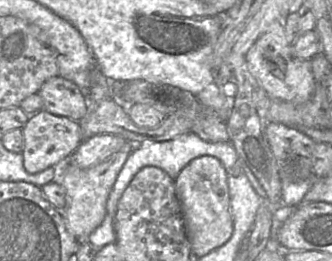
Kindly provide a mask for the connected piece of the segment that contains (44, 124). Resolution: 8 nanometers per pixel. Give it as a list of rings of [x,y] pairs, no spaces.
[[[41,110],[29,117],[22,128],[24,146],[21,152],[24,169],[30,174],[39,173],[49,167],[60,167],[68,161],[82,143],[80,122],[56,116]]]

